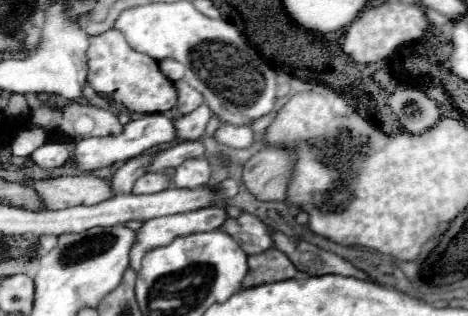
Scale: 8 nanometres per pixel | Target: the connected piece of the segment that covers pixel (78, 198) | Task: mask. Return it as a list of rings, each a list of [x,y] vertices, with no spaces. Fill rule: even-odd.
[[[93,174],[85,176],[59,176],[49,180],[31,182],[31,186],[43,196],[49,210],[69,208],[69,206],[93,206],[113,196],[109,180],[97,178]]]

